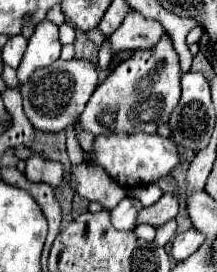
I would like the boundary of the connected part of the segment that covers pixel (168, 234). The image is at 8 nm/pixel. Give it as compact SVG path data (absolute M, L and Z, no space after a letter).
M171 219L171 221L167 221L165 225L161 225L159 229L157 229L157 237L155 237L155 243L159 245L159 247L165 247L169 241L171 241L171 237L175 235L175 229L177 229L177 223Z

